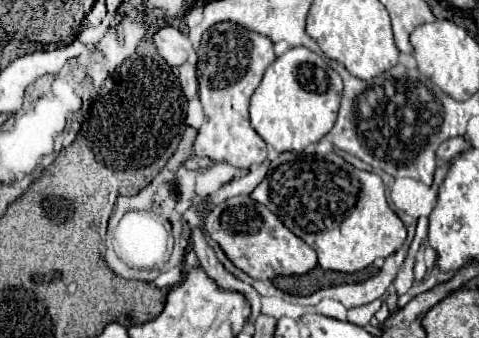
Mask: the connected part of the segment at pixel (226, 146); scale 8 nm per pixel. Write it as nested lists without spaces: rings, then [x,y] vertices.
[[[221,22],[203,34],[199,46],[199,98],[205,108],[205,124],[195,140],[197,156],[227,162],[235,168],[249,168],[267,158],[267,144],[249,122],[249,100],[259,86],[263,72],[275,60],[273,42],[267,36],[245,30],[243,26]]]

